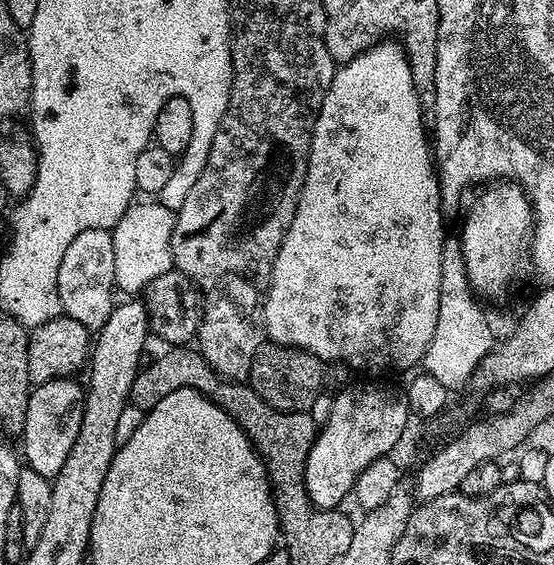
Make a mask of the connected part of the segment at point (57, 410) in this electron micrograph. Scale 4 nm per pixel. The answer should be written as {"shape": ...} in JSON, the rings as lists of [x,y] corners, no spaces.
{"shape":[[[72,377],[63,379],[51,379],[45,383],[37,383],[31,388],[28,396],[28,412],[24,422],[24,451],[22,447],[22,459],[31,470],[42,473],[49,477],[55,477],[66,462],[66,456],[70,448],[74,446],[74,437],[78,437],[78,425],[82,425],[82,413],[84,412],[85,388],[76,384],[77,380]]]}

